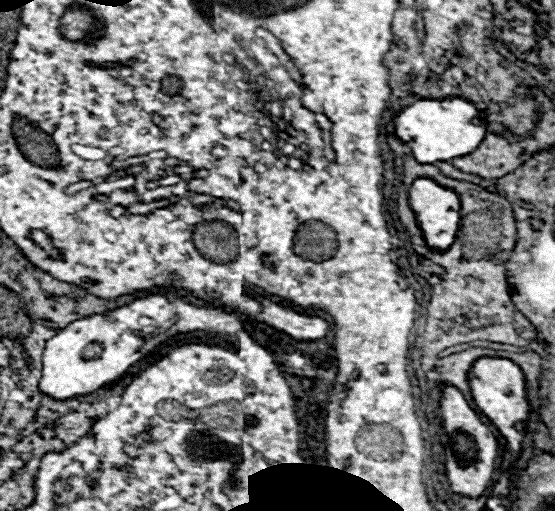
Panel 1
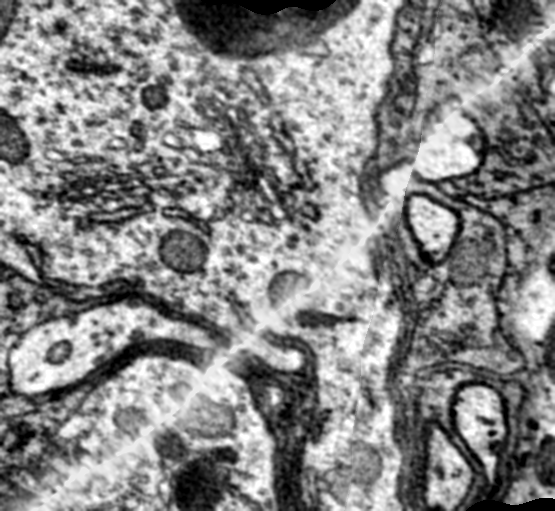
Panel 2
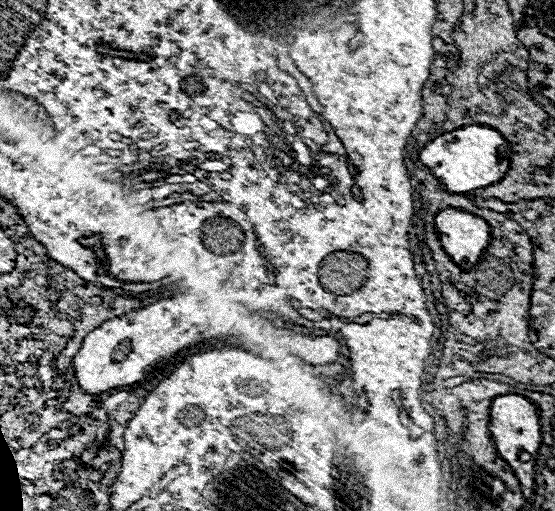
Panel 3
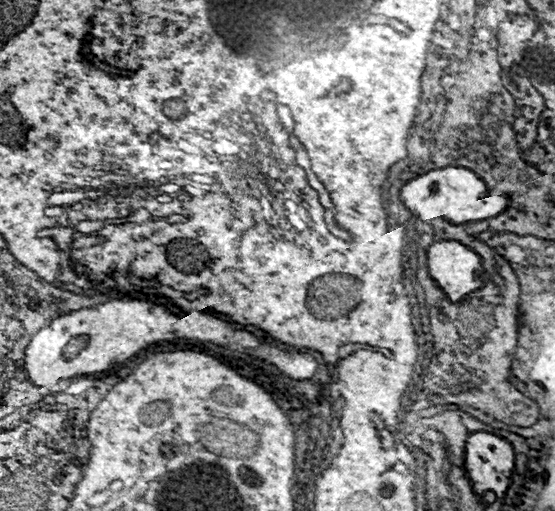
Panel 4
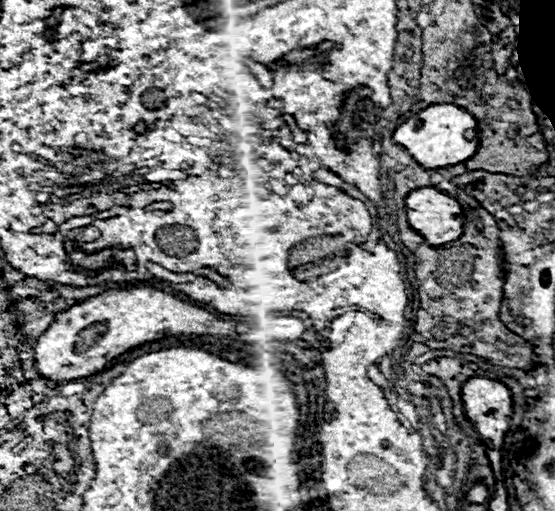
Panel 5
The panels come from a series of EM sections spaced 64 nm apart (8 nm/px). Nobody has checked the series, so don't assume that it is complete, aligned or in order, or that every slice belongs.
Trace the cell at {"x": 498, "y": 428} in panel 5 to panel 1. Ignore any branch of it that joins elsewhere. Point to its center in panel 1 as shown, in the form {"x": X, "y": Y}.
{"x": 499, "y": 387}

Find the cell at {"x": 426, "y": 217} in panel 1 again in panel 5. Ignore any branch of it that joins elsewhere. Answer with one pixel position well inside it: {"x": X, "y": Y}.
{"x": 433, "y": 216}

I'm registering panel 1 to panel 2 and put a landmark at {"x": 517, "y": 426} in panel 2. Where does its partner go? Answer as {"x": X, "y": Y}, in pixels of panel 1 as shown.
{"x": 542, "y": 396}

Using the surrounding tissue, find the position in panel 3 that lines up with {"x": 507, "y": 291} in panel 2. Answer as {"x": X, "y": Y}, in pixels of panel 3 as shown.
{"x": 533, "y": 302}

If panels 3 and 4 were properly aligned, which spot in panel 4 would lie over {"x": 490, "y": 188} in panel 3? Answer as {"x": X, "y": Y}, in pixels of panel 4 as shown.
{"x": 479, "y": 226}

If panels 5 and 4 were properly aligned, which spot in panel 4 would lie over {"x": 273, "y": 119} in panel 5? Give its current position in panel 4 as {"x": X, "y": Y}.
{"x": 294, "y": 161}

